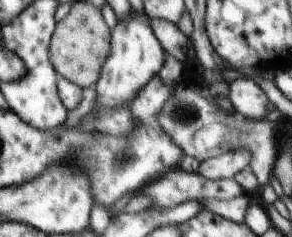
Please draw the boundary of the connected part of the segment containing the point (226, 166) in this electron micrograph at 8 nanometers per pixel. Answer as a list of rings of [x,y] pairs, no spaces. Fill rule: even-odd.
[[[230,150],[223,156],[210,158],[200,163],[197,172],[207,177],[207,180],[223,180],[234,178],[238,172],[251,166],[253,156],[249,150]]]

